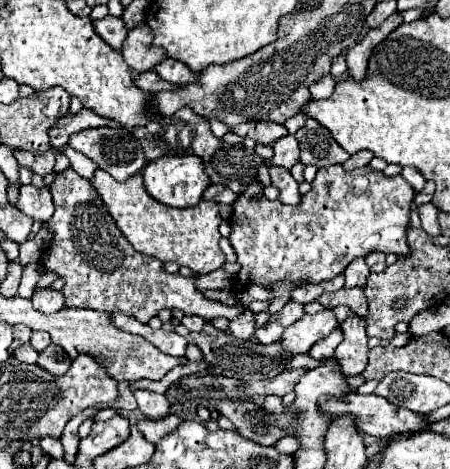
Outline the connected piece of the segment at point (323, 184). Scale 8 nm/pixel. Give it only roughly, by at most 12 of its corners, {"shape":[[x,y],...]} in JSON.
{"shape":[[341,165],[299,205],[233,203],[237,287],[409,255],[413,187]]}

